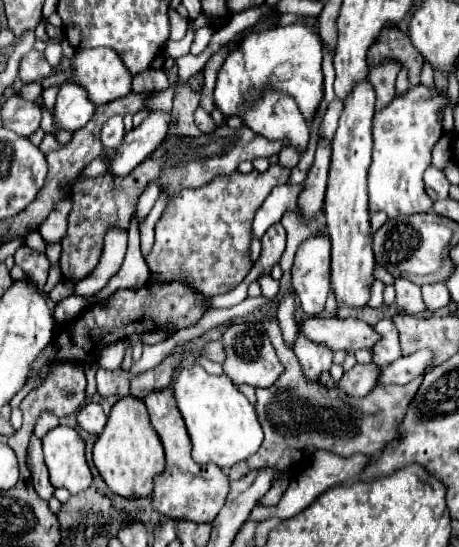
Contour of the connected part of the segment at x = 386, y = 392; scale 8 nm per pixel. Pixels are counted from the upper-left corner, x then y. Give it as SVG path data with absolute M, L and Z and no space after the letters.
M264 316L262 326L266 328L276 348L276 354L284 364L284 372L278 376L276 384L256 390L256 416L264 430L264 442L254 456L230 468L230 480L240 480L240 476L246 476L256 468L276 468L276 476L272 480L288 476L292 472L294 462L294 458L290 456L296 452L300 452L302 458L312 456L312 452L316 450L330 450L342 458L348 458L358 452L374 456L398 436L396 424L400 424L400 420L404 418L408 404L412 402L418 386L422 384L422 376L404 386L374 386L368 396L356 400L352 396L346 396L346 392L340 392L338 386L328 388L318 380L304 380L300 362L296 360L292 346L284 344L276 318Z

